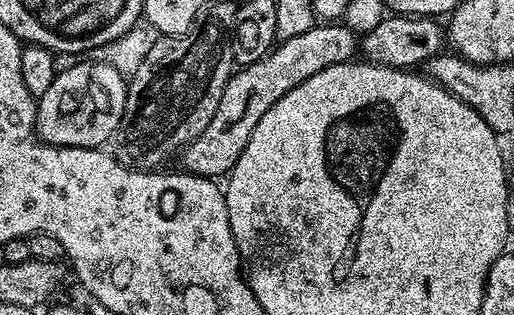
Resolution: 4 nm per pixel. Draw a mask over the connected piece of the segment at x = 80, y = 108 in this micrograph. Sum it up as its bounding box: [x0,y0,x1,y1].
[37,61,126,147]

